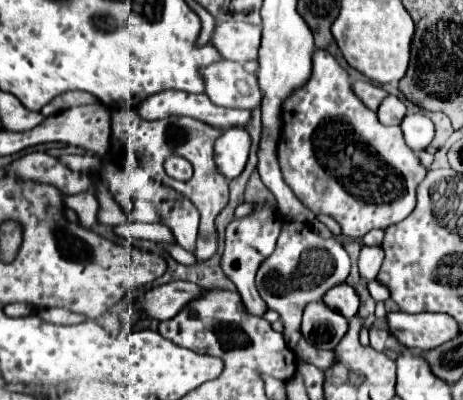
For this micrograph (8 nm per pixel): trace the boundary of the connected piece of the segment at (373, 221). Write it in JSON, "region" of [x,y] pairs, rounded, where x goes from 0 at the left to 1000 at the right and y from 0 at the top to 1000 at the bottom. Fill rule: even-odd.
{"region":[[[702,125],[676,135],[676,185],[659,215],[637,225],[611,260],[611,340],[598,365],[603,415],[616,460],[676,530],[724,545],[741,590],[780,595],[801,570],[836,570],[875,550],[896,520],[896,475],[922,425],[875,360],[862,315],[827,315],[806,275],[793,275],[758,225],[754,185]],[[702,450],[706,470],[689,485],[680,455]]]}

